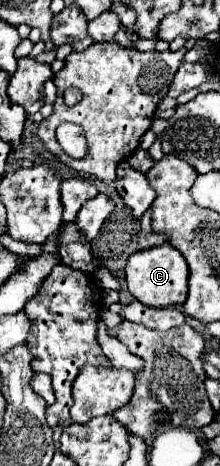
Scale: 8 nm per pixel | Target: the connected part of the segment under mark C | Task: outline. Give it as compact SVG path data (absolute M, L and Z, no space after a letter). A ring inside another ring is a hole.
M164 243L154 249L136 251L126 263L126 281L128 291L148 307L164 309L172 305L182 305L188 295L188 263L184 255L170 243Z

